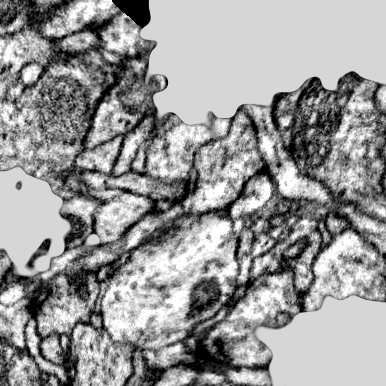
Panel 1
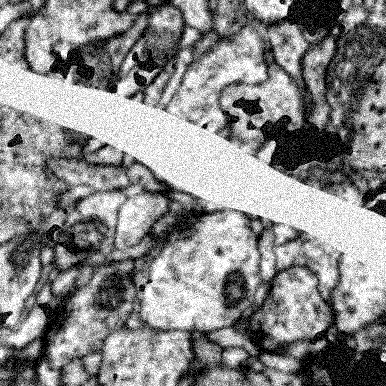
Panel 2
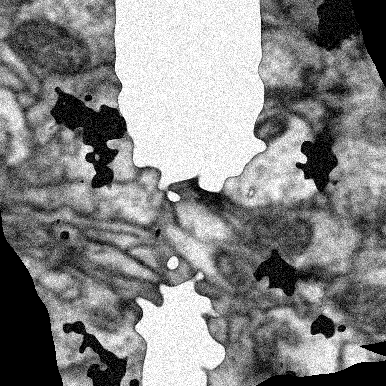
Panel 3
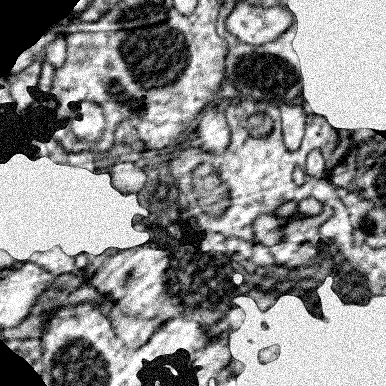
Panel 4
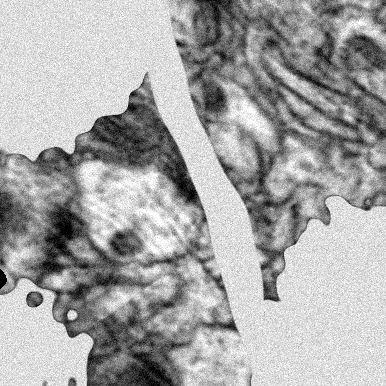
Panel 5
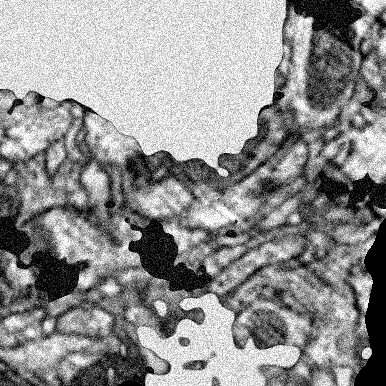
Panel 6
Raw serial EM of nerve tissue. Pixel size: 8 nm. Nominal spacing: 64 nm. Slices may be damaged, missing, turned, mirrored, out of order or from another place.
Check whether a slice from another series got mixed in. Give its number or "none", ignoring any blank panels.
4

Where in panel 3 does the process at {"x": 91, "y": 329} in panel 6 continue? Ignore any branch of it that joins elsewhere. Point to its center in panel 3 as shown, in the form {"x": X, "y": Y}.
{"x": 44, "y": 121}

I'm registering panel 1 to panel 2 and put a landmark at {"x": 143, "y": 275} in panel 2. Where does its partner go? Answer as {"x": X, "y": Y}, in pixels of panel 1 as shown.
{"x": 114, "y": 274}

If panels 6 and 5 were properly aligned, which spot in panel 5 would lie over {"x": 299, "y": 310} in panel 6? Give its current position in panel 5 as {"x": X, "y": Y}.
{"x": 328, "y": 28}

